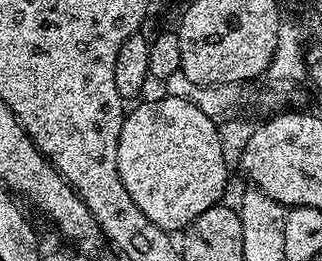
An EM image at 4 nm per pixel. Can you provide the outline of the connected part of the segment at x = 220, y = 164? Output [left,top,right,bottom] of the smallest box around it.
[116,95,230,234]

